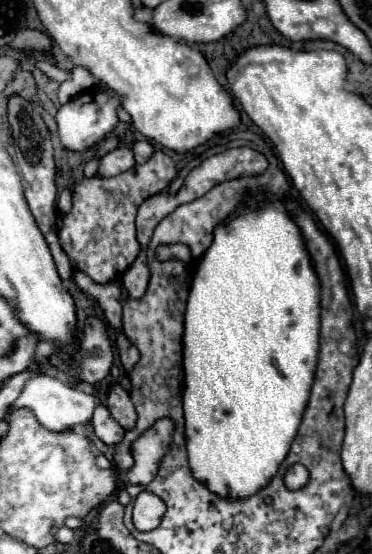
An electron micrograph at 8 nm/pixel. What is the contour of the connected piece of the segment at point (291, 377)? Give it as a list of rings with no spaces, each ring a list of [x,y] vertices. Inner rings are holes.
[[[271,195],[259,209],[245,207],[235,219],[219,225],[215,229],[213,245],[201,257],[197,271],[193,275],[187,311],[185,311],[185,333],[183,333],[183,371],[185,371],[185,391],[183,391],[183,411],[185,411],[185,435],[187,435],[187,451],[189,451],[189,465],[195,479],[205,481],[205,485],[223,497],[243,499],[257,493],[261,487],[269,483],[269,479],[277,473],[279,463],[287,457],[289,447],[297,435],[303,409],[309,399],[309,391],[313,385],[313,375],[317,367],[317,351],[319,351],[319,279],[311,265],[311,259],[305,251],[301,233],[295,221],[285,211],[285,205]]]

